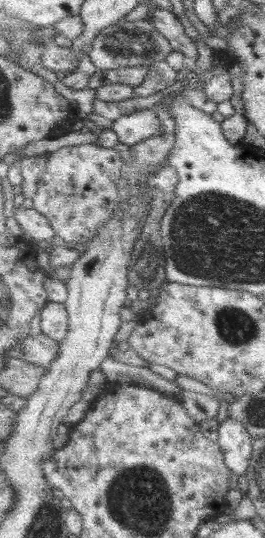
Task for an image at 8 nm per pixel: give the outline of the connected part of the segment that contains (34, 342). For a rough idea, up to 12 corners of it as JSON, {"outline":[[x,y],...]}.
{"outline":[[37,336],[17,348],[24,361],[46,368],[61,352],[59,343]]}

